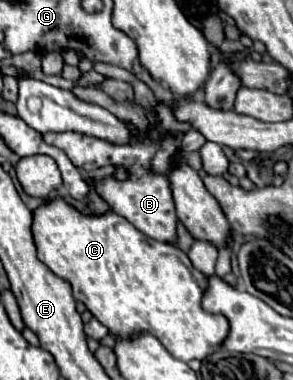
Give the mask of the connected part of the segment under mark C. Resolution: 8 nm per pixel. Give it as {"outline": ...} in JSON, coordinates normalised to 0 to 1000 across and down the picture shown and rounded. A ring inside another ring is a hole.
{"outline":[[[195,521],[113,558],[113,626],[126,642],[133,684],[188,726],[242,747],[249,784],[283,795],[297,816],[352,858],[365,858],[392,889],[454,889],[509,874],[570,916],[577,932],[625,953],[693,947],[706,942],[706,932],[747,921],[775,895],[775,837],[761,837],[754,826],[713,826],[686,805],[693,774],[706,768],[706,732],[679,711],[666,711],[645,674],[590,642],[495,621],[420,568],[392,558],[365,558],[358,568],[290,568]]]}

